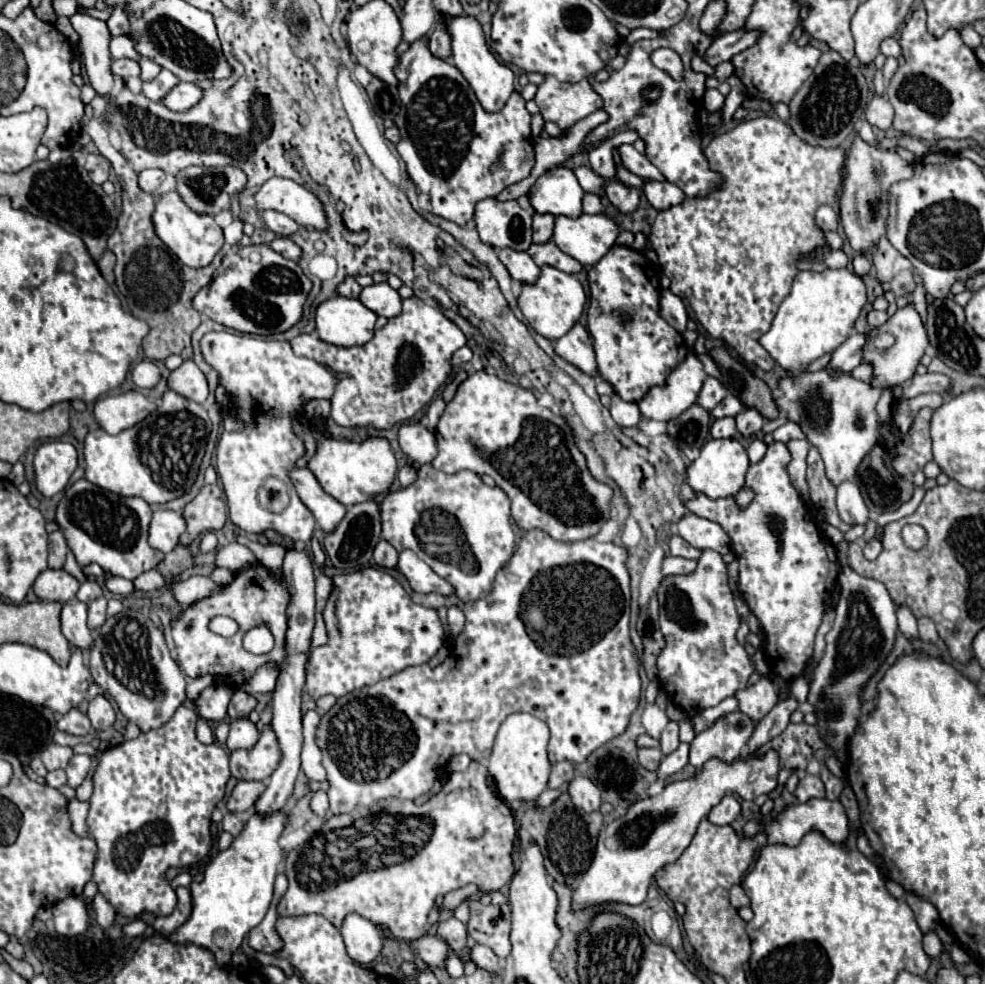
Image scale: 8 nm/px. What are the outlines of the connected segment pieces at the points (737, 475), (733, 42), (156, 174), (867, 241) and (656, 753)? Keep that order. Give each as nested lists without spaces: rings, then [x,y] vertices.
[[[711,439],[703,445],[699,459],[687,467],[687,483],[695,493],[703,493],[709,499],[735,497],[745,485],[745,473],[749,469],[749,459],[743,445],[737,439]]]
[[[739,29],[739,31],[733,31],[733,33],[725,33],[725,35],[717,37],[711,43],[711,47],[705,51],[703,59],[711,67],[715,67],[715,65],[719,65],[723,61],[729,61],[733,55],[741,53],[743,49],[751,47],[755,41],[757,41],[757,31],[743,31],[743,29]]]
[[[145,169],[139,173],[139,187],[145,193],[155,193],[163,179],[165,179],[165,173],[161,169]]]
[[[859,135],[855,137],[847,153],[847,177],[839,199],[841,223],[853,251],[867,253],[877,247],[879,239],[885,235],[885,225],[889,215],[889,187],[901,179],[911,179],[911,177],[913,177],[913,167],[909,161],[901,159],[897,153],[879,151],[867,145]]]
[[[643,747],[643,749],[639,749],[639,763],[647,771],[657,771],[661,759],[663,759],[663,753],[659,749],[655,749],[655,747]]]

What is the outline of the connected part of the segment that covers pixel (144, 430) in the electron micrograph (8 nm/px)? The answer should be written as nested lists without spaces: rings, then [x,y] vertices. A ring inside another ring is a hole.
[[[165,391],[157,411],[135,427],[119,435],[109,435],[103,429],[87,435],[83,451],[85,479],[123,497],[141,497],[149,505],[165,505],[181,497],[195,483],[209,431],[211,421],[203,405],[175,391]]]

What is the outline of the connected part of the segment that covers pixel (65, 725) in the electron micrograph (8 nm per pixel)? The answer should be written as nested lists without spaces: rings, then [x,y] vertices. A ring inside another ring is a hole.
[[[71,709],[57,721],[57,729],[69,735],[87,735],[91,731],[91,723],[87,715],[83,715],[79,709]]]

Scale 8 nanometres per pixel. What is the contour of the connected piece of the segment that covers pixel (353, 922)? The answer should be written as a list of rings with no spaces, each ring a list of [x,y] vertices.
[[[347,915],[341,927],[341,935],[347,947],[349,957],[359,965],[371,965],[383,949],[383,937],[373,923],[361,919],[359,915]]]

